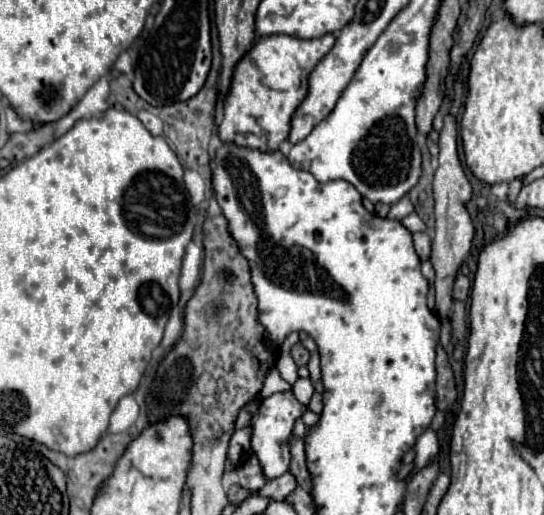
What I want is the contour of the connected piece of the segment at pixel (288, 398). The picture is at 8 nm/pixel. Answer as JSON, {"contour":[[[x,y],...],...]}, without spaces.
{"contour":[[[282,392],[282,394],[272,394],[260,402],[258,416],[252,420],[252,452],[258,456],[264,476],[268,480],[282,476],[284,472],[290,470],[290,438],[292,438],[292,428],[298,418],[306,412],[306,406],[296,400],[292,392]]]}

